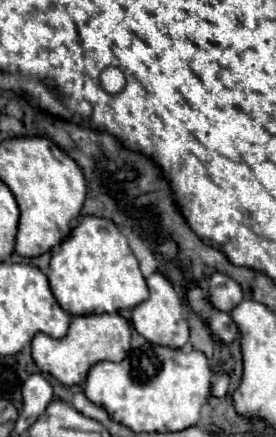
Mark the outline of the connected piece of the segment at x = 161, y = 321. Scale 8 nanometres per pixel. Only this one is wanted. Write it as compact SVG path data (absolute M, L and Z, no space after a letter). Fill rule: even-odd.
M154 273L146 281L148 281L150 297L148 297L148 301L144 301L144 303L140 303L140 305L136 305L132 309L132 325L134 325L134 329L150 343L182 349L188 343L188 323L186 323L184 313L182 313L180 295L176 293L172 283L162 273Z

